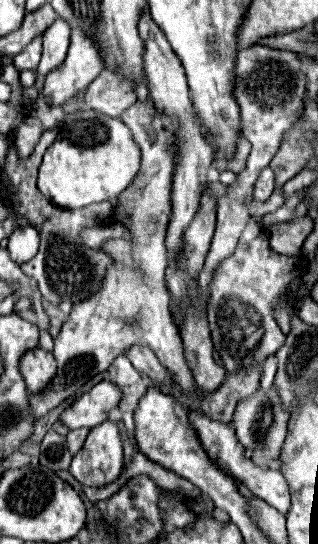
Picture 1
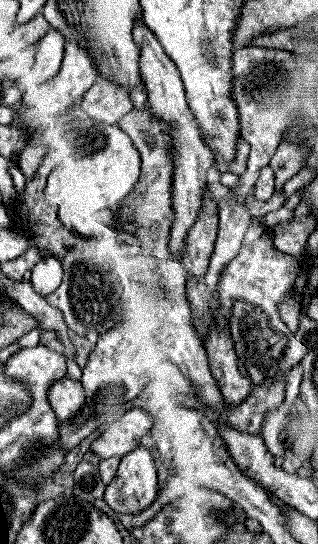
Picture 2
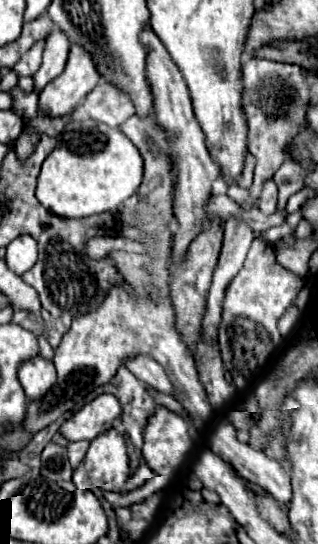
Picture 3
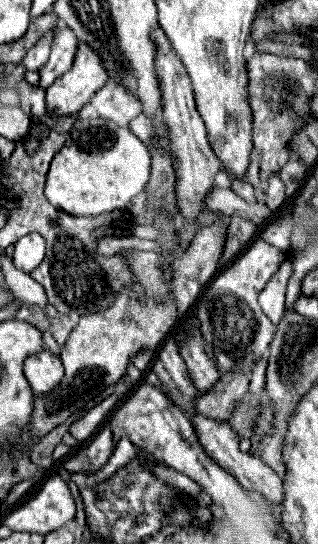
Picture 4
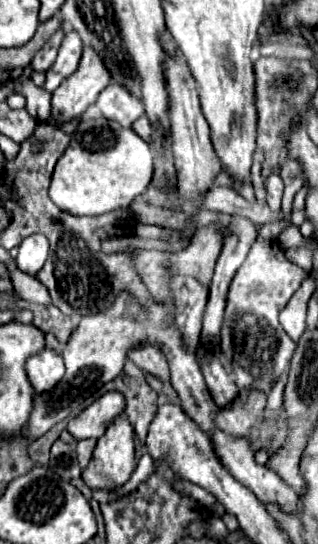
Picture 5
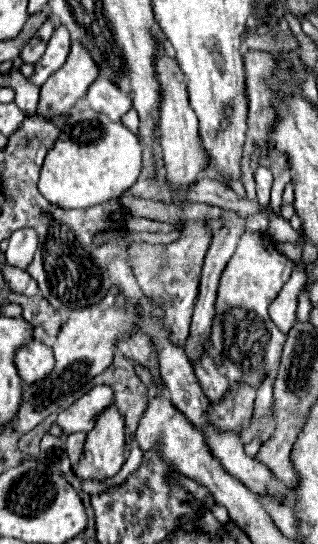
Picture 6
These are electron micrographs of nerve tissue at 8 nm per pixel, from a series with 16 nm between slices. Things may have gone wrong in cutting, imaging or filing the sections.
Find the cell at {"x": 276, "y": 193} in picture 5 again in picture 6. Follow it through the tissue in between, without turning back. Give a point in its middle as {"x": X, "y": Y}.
{"x": 264, "y": 177}

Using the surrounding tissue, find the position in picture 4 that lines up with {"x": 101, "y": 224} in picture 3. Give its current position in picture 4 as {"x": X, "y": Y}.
{"x": 110, "y": 222}

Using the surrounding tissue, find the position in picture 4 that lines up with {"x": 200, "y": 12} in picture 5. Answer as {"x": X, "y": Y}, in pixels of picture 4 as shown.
{"x": 192, "y": 8}

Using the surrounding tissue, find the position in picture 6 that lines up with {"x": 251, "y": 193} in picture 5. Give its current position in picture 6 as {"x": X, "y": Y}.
{"x": 240, "y": 185}

